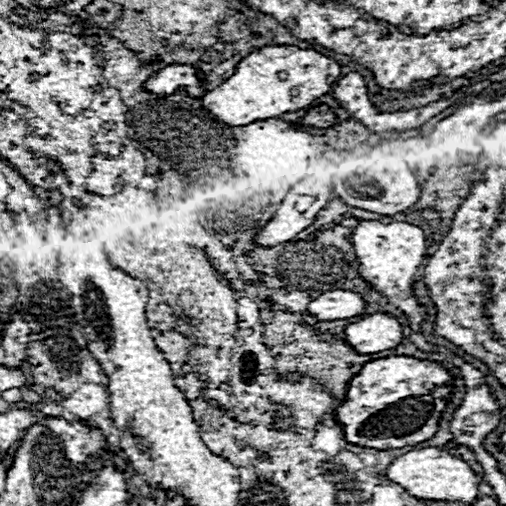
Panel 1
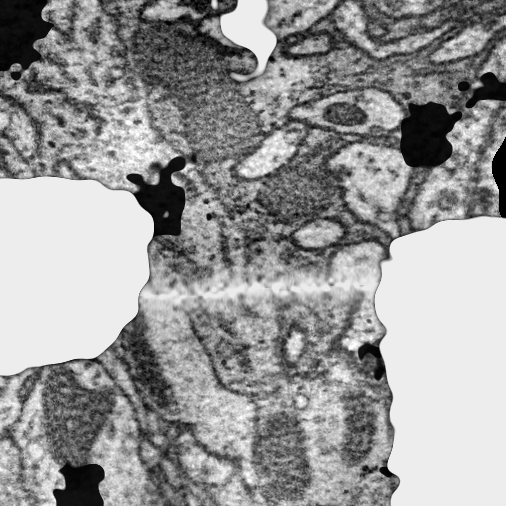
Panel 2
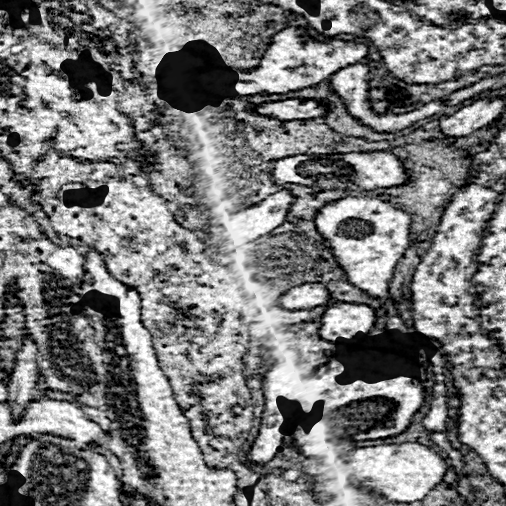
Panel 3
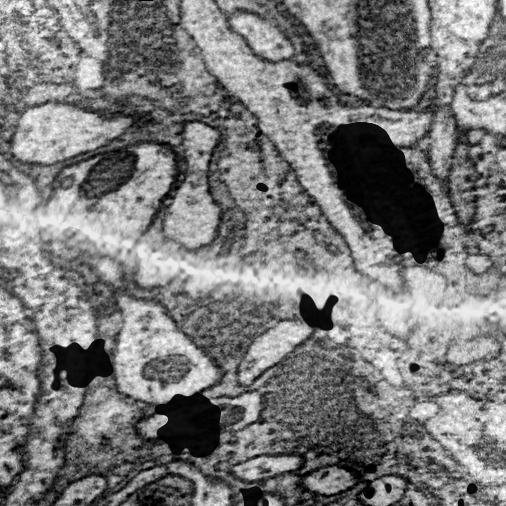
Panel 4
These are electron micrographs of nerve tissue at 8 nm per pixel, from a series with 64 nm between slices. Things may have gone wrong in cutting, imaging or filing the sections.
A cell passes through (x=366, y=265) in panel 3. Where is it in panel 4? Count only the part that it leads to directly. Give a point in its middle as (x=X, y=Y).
(x=147, y=335)

